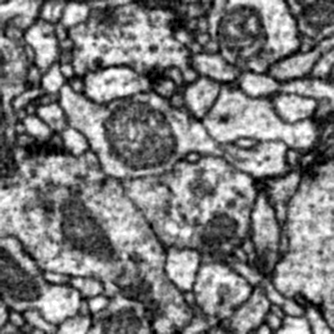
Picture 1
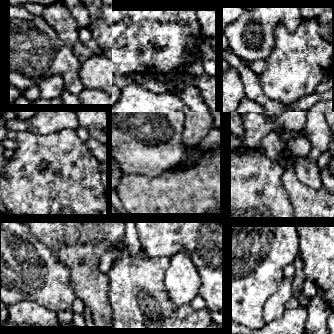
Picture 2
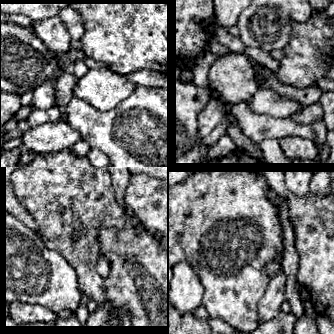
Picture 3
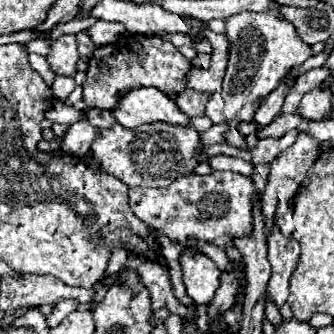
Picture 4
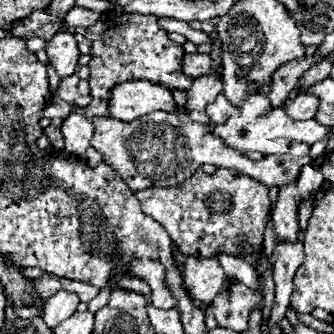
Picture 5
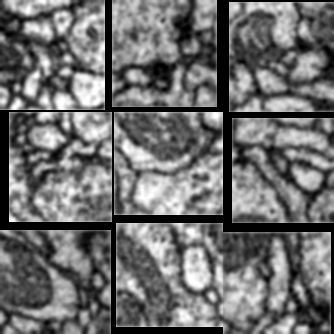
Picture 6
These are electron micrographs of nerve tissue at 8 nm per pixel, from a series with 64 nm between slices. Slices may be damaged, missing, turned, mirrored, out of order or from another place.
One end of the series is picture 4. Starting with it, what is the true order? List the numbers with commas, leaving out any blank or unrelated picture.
4, 5, 1, 6, 3, 2

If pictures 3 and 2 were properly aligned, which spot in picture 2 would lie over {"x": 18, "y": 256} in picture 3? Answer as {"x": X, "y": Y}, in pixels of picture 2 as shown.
{"x": 14, "y": 256}

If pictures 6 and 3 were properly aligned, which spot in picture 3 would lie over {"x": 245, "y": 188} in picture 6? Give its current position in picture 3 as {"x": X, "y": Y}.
{"x": 230, "y": 190}

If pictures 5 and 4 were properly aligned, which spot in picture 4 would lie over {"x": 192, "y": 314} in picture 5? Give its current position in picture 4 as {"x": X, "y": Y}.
{"x": 189, "y": 317}

